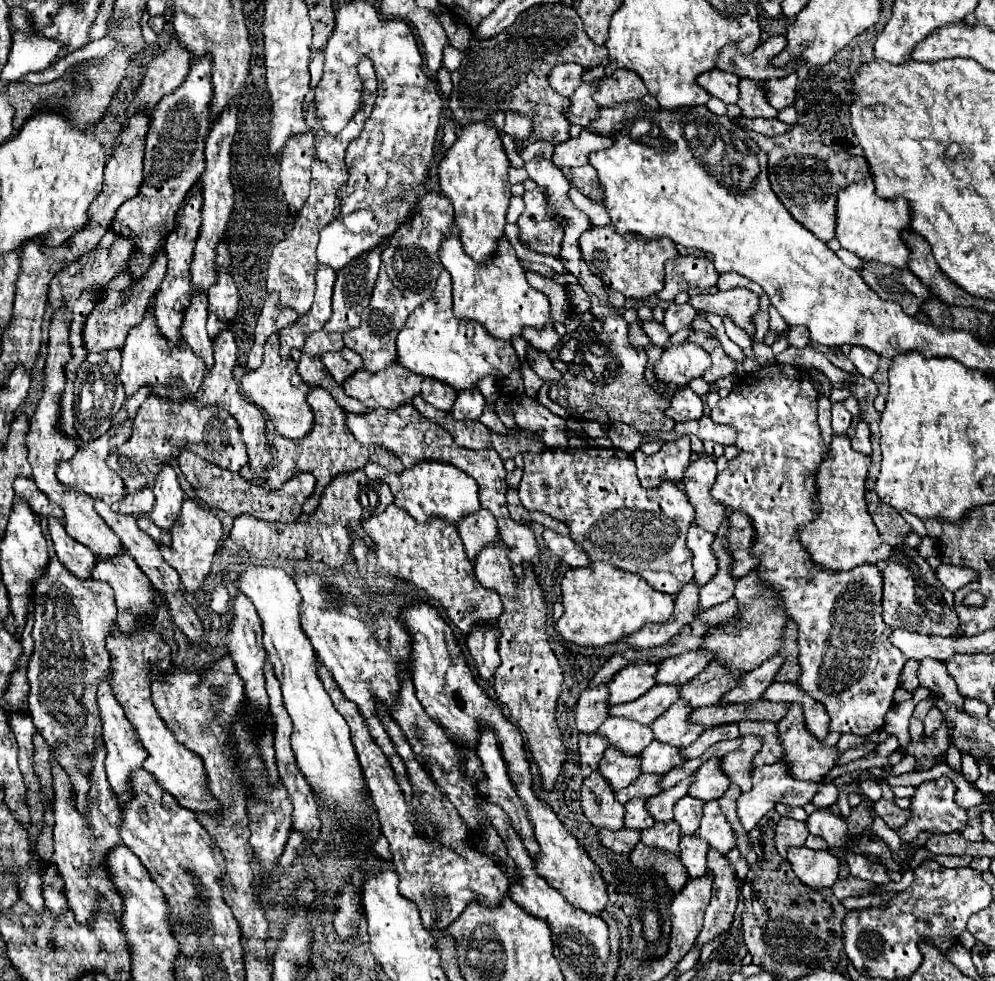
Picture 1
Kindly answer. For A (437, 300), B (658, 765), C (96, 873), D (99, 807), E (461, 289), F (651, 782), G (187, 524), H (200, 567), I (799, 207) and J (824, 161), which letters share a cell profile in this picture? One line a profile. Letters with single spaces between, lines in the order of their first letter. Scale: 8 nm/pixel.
A
B
C D
E
F
G H
I J

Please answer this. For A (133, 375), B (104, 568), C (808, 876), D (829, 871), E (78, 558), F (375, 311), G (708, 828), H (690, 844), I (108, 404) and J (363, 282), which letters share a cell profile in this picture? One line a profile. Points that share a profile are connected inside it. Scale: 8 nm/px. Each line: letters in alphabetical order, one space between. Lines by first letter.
A
B
C D
E
F
G
H
I
J

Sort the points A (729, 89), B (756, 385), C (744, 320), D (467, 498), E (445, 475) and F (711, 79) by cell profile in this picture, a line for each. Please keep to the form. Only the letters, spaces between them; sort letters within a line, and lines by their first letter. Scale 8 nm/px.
A F
B
C
D E

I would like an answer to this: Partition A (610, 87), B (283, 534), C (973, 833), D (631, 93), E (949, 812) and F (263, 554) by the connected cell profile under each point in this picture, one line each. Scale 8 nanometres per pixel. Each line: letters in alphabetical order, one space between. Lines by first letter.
A D
B F
C
E

